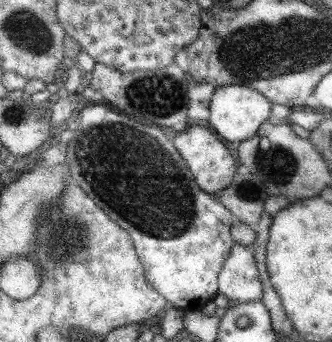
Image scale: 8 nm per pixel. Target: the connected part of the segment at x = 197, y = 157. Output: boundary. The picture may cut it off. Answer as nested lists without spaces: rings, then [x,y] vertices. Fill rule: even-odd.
[[[194,125],[174,139],[180,147],[180,155],[188,159],[195,181],[205,192],[217,195],[232,185],[236,173],[236,161],[226,145],[216,139],[208,129]]]

